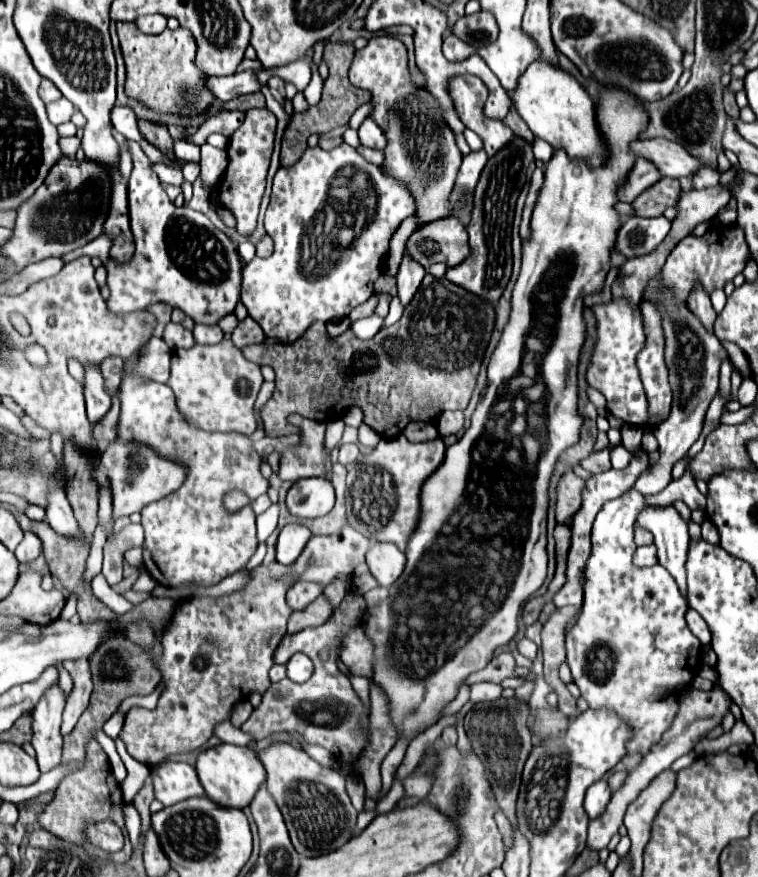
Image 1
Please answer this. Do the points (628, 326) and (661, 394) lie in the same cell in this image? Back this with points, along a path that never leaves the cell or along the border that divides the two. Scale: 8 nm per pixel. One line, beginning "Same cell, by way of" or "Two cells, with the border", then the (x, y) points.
Two cells, with the border (639, 308), (643, 315), (645, 343), (636, 357), (636, 365), (646, 399), (648, 400), (649, 413), (648, 422), (643, 426)

